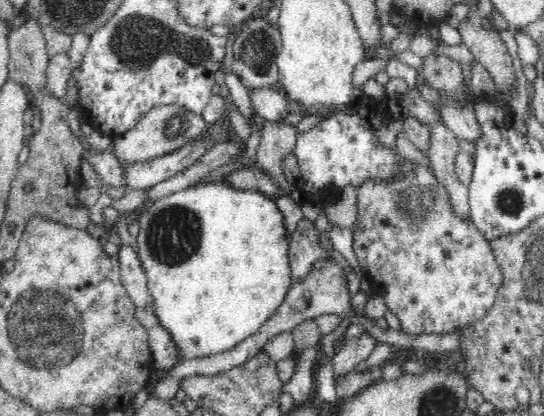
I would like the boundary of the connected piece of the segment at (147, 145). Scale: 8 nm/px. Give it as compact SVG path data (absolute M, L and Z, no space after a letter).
M163 105L152 108L142 119L140 119L130 130L124 134L114 136L114 140L110 145L112 157L118 160L122 166L126 168L133 166L136 163L148 163L152 159L170 154L176 151L179 147L186 145L188 142L195 140L196 136L201 136L207 131L209 125L204 121L202 116L196 116L188 111L182 110L182 107Z

